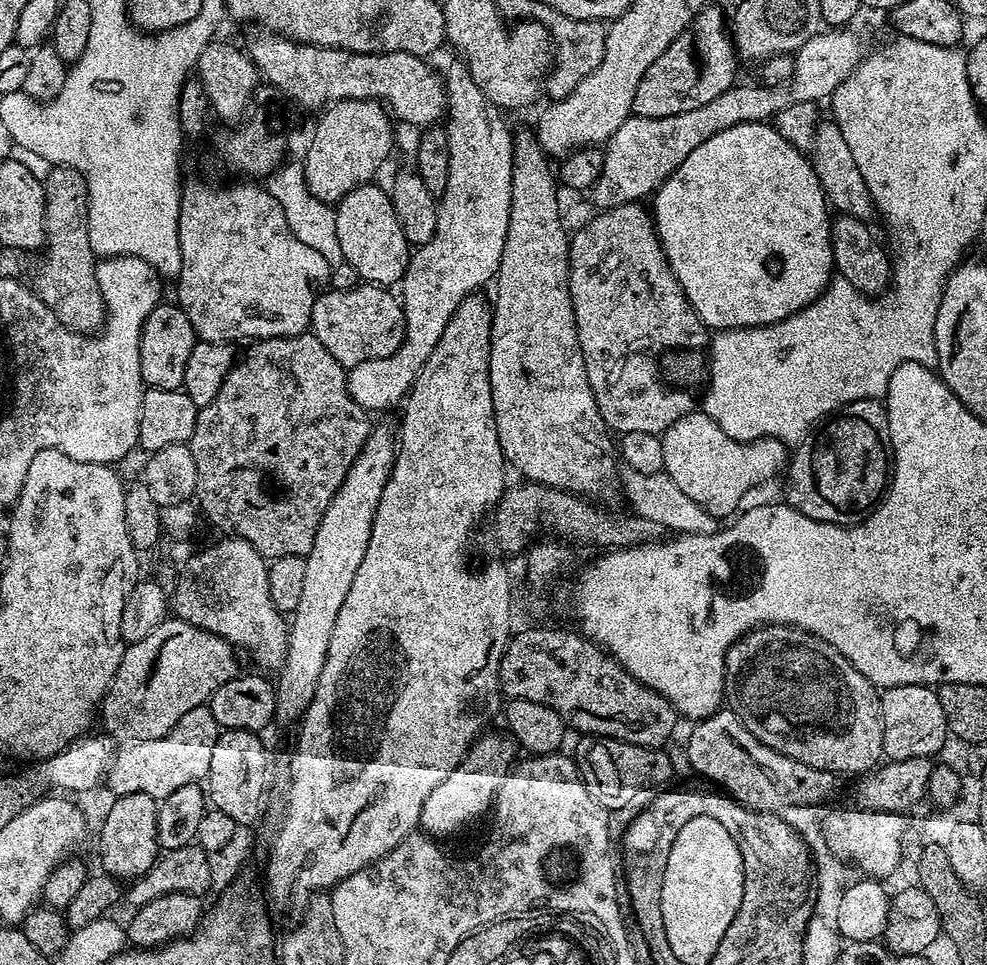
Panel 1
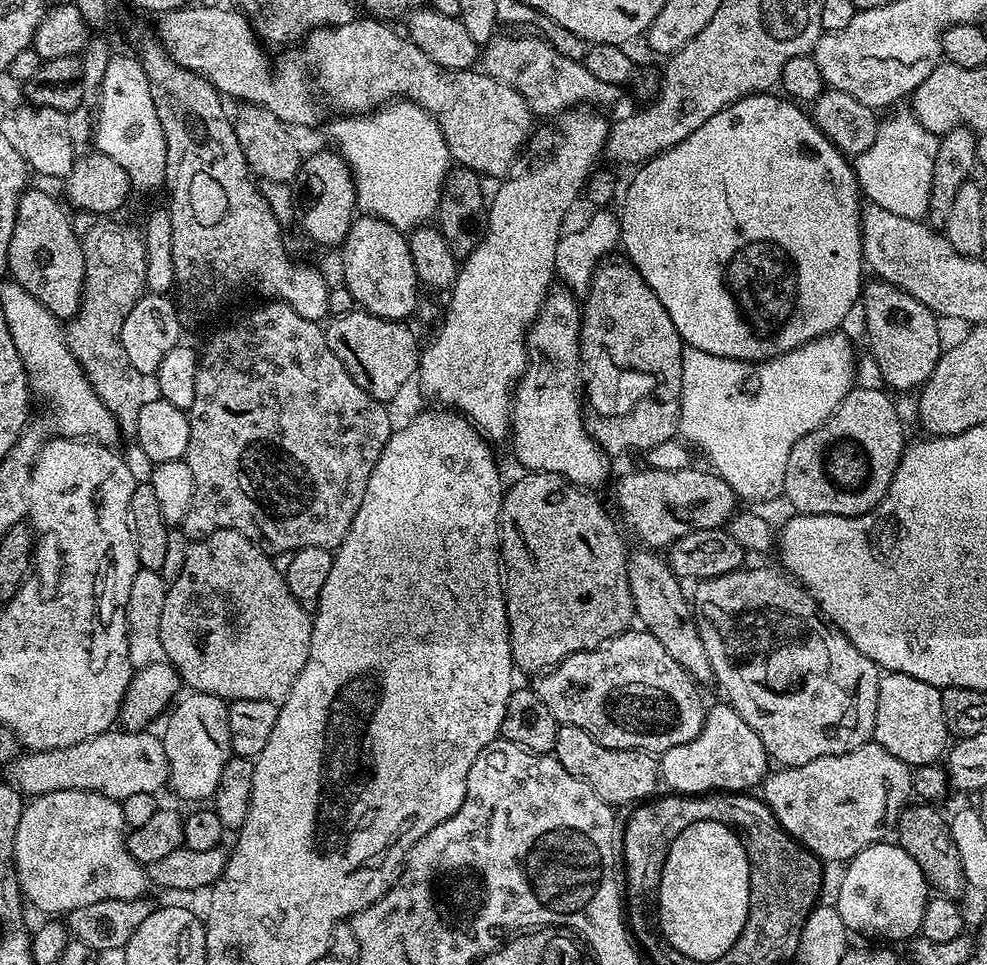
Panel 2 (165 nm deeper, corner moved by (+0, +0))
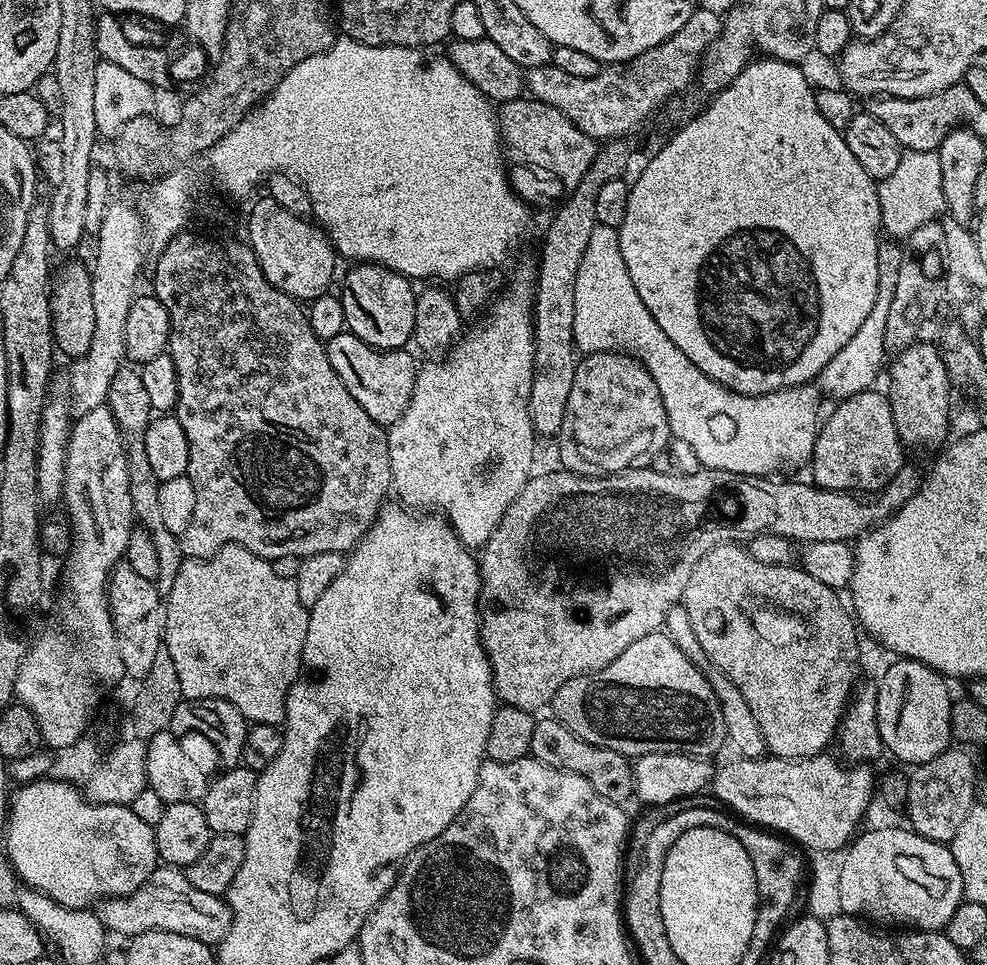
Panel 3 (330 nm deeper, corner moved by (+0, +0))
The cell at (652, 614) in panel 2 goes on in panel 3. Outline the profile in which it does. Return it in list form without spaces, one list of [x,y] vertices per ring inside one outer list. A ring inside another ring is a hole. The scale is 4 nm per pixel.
[[[682,606],[670,609],[664,618],[664,628],[666,635],[678,646],[678,650],[682,650],[682,654],[686,654],[686,658],[690,658],[690,662],[694,662],[694,666],[701,668],[705,678],[710,682],[710,686],[718,698],[718,706],[722,706],[722,722],[727,743],[733,744],[740,751],[737,753],[745,760],[761,759],[766,752],[762,730],[758,730],[758,722],[755,721],[754,714],[750,710],[749,704],[746,703],[746,698],[742,698],[742,690],[738,690],[738,686],[734,686],[734,682],[730,682],[730,678],[726,678],[724,672],[718,671],[712,665],[706,650],[702,650],[697,636],[694,635],[694,626],[690,626],[690,618],[686,614],[686,610]]]

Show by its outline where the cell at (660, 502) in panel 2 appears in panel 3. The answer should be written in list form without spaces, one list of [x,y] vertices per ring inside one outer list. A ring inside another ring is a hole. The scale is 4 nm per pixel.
[[[906,462],[886,482],[886,486],[875,493],[871,498],[865,499],[863,495],[850,492],[831,492],[825,488],[818,488],[811,482],[803,484],[800,480],[788,480],[792,478],[765,478],[763,476],[739,476],[726,470],[714,470],[703,466],[697,467],[697,472],[688,472],[685,476],[675,476],[672,472],[659,472],[656,468],[636,468],[629,466],[623,472],[613,472],[611,474],[577,474],[567,470],[560,472],[544,472],[533,475],[528,484],[510,502],[506,514],[502,514],[502,522],[490,534],[490,538],[484,545],[478,556],[480,565],[480,641],[488,655],[488,661],[492,667],[492,685],[496,687],[496,695],[504,704],[514,706],[518,710],[526,710],[535,713],[536,708],[551,705],[554,694],[570,678],[575,676],[584,676],[588,672],[597,672],[626,646],[631,646],[638,642],[638,638],[646,638],[646,634],[658,632],[664,628],[664,618],[668,611],[679,605],[684,599],[686,590],[686,581],[690,579],[690,570],[711,548],[725,542],[740,542],[745,538],[761,536],[762,534],[774,534],[782,536],[787,540],[799,542],[801,545],[808,545],[810,542],[852,542],[857,538],[869,532],[876,525],[889,520],[896,511],[920,489],[922,472],[912,465],[912,462]]]

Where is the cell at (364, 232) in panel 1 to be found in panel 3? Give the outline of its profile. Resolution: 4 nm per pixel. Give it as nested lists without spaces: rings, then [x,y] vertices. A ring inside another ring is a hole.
[[[357,263],[342,276],[344,293],[340,297],[346,310],[346,328],[362,342],[375,348],[400,350],[414,336],[414,310],[416,309],[417,289],[409,277],[387,268],[385,264]]]

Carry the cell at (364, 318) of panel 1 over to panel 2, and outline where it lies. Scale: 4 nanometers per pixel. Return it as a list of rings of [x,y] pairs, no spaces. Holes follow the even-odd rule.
[[[353,310],[341,316],[332,316],[324,328],[324,337],[338,354],[338,362],[346,366],[350,378],[375,400],[389,402],[404,388],[408,379],[417,375],[422,344],[416,341],[407,323],[378,318],[363,310]]]

